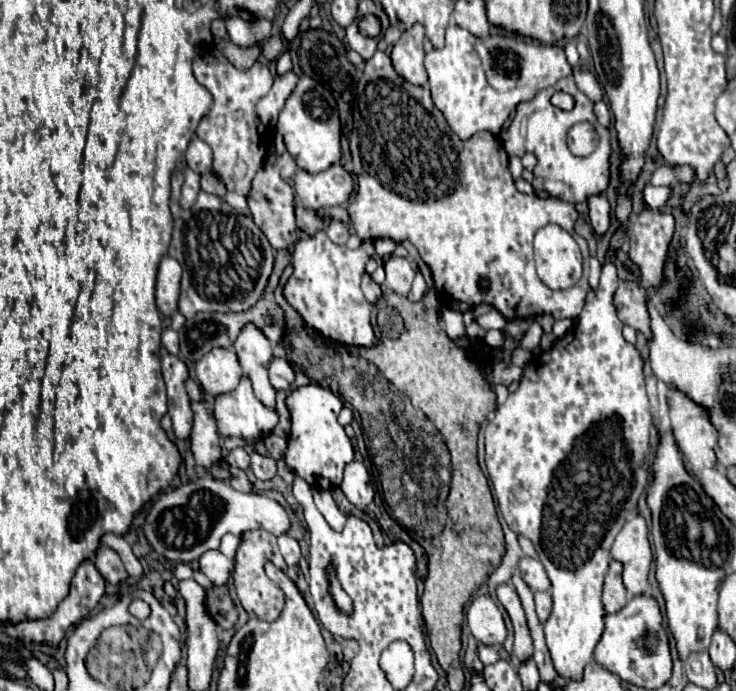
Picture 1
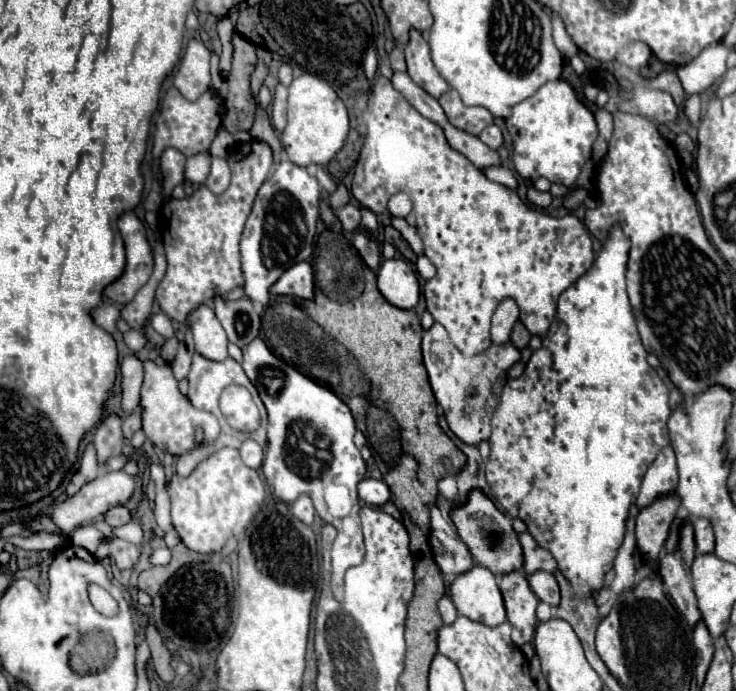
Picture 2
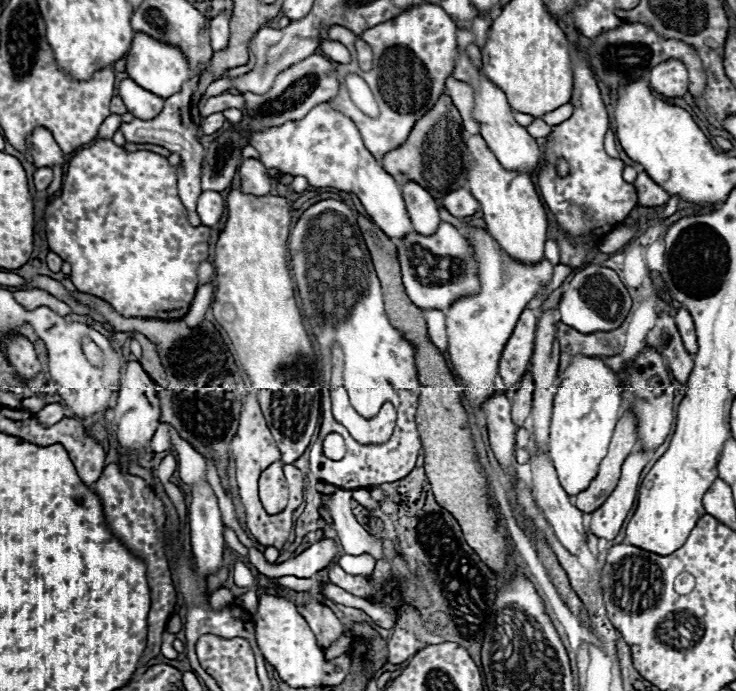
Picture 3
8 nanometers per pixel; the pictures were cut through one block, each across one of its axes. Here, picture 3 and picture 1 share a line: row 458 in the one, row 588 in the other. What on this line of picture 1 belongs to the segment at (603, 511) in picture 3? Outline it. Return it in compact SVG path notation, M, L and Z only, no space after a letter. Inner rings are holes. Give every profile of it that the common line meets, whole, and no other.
M634 516L618 532L612 550L612 558L622 564L622 580L630 594L648 594L648 572L652 566L652 550L648 542L648 526L642 516Z

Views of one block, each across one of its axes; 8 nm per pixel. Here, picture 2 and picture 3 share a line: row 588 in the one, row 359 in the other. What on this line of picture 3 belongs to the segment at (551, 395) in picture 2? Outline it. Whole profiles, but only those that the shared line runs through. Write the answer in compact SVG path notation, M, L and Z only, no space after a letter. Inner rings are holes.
M574 358L570 362L570 366L564 372L562 384L556 390L556 398L554 398L554 414L552 414L552 424L550 424L550 450L548 456L552 458L552 464L558 472L560 484L562 488L574 496L580 494L580 490L586 490L588 484L592 482L592 478L596 478L598 472L598 464L602 462L614 426L618 422L618 410L620 410L620 375L612 370L608 370L608 366L604 366L604 362L600 358Z

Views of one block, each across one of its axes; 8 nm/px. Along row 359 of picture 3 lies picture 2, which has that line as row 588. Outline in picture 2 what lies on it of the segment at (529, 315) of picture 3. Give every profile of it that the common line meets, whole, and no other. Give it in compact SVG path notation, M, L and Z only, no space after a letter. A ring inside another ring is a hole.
M508 572L498 582L504 606L508 614L508 622L512 624L512 642L516 646L522 646L532 640L536 630L536 606L538 598L528 586L528 580L524 572Z

